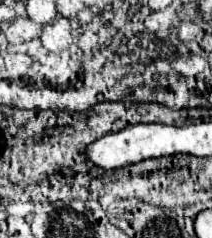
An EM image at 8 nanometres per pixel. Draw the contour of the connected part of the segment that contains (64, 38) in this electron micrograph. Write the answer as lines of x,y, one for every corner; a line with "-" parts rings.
60,17
52,24
44,26
40,33
42,40
49,40
49,43
42,43
45,49
53,51
53,53
61,53
63,49
69,49
72,43
71,25
67,18

